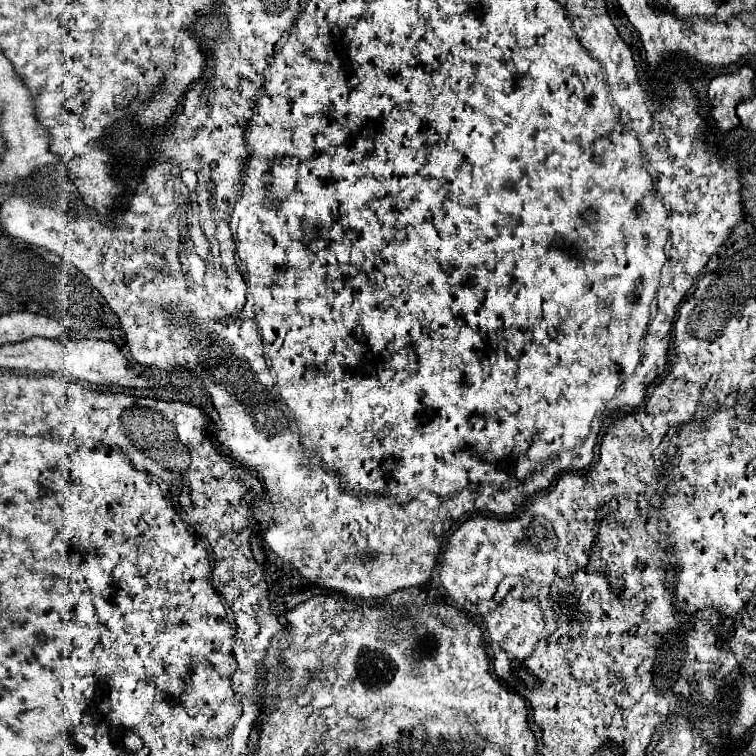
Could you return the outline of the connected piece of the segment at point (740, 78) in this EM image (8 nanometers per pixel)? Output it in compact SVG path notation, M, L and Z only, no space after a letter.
M742 67L738 73L712 79L708 85L708 101L712 107L710 115L722 133L738 127L740 119L736 115L736 105L752 95L752 79L754 71L750 67Z

